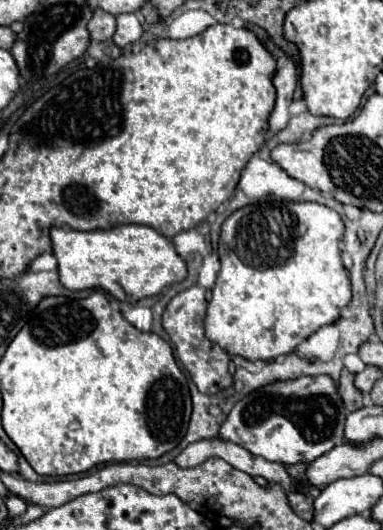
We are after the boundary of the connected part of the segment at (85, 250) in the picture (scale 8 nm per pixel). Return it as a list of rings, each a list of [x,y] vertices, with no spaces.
[[[67,225],[51,227],[51,243],[53,243],[53,255],[57,259],[59,281],[65,289],[71,291],[101,287],[103,291],[111,293],[115,299],[123,303],[137,303],[139,299],[157,295],[165,285],[177,283],[187,275],[187,265],[177,255],[171,239],[163,237],[161,233],[157,233],[147,225],[115,225],[113,229],[97,229],[97,231],[77,231]]]

